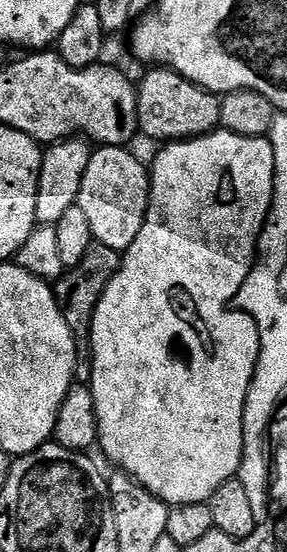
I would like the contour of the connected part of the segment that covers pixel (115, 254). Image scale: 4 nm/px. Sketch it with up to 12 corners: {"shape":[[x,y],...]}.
{"shape":[[93,241],[54,286],[92,385],[92,321],[122,254]]}

